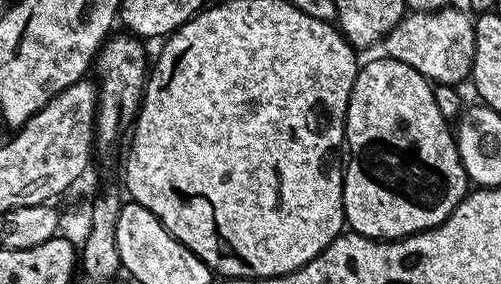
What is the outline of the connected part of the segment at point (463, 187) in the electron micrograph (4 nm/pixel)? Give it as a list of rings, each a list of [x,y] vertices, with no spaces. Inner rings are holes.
[[[389,58],[381,59],[372,60],[365,68],[363,65],[357,71],[348,103],[348,113],[344,119],[344,139],[349,156],[344,172],[344,218],[351,231],[368,236],[372,240],[403,240],[406,236],[415,236],[417,232],[424,232],[428,228],[436,228],[441,224],[459,206],[460,201],[468,195],[470,181],[456,149],[456,137],[453,129],[450,127],[449,121],[444,119],[442,110],[438,110],[438,102],[434,102],[433,85],[418,70],[412,69],[405,62]]]

